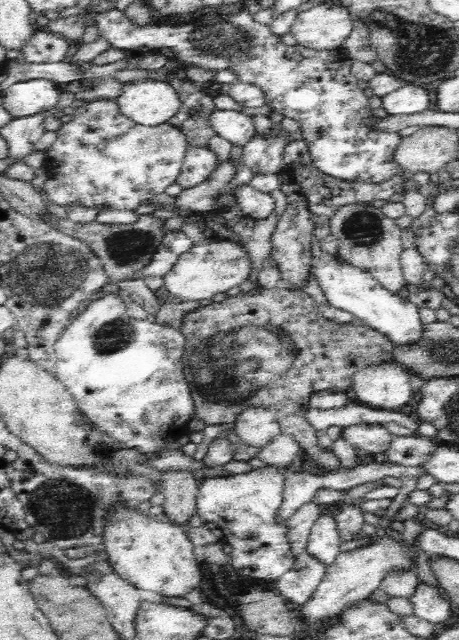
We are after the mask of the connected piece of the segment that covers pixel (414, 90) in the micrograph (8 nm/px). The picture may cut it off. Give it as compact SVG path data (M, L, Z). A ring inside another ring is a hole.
M405 84L404 87L385 95L383 108L391 116L407 116L423 113L429 109L428 91L415 84Z

